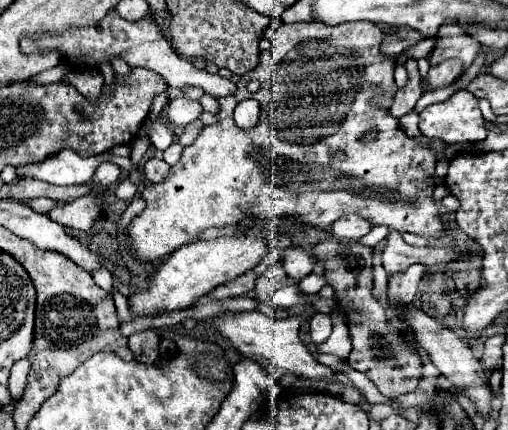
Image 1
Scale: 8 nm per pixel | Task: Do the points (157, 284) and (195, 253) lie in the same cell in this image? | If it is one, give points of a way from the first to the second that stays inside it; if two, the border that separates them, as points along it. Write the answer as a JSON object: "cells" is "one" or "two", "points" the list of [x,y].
{"cells":"one","points":[[167,266]]}

